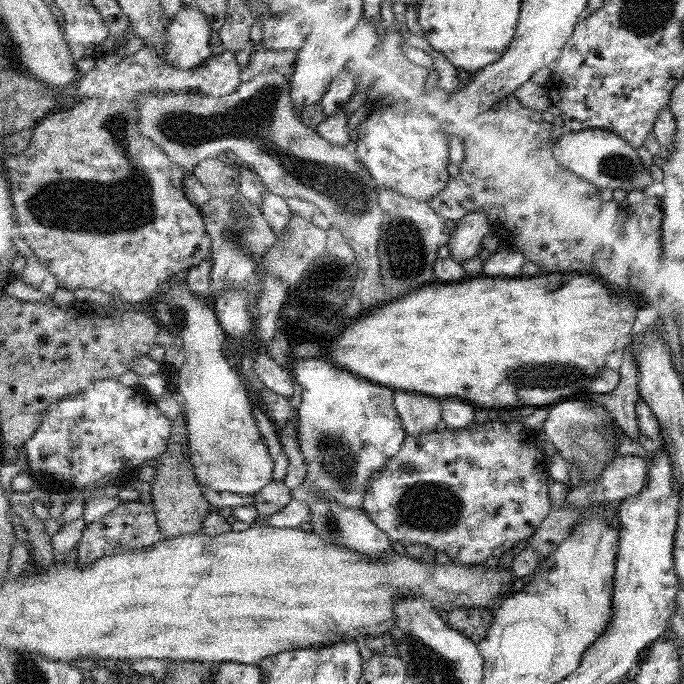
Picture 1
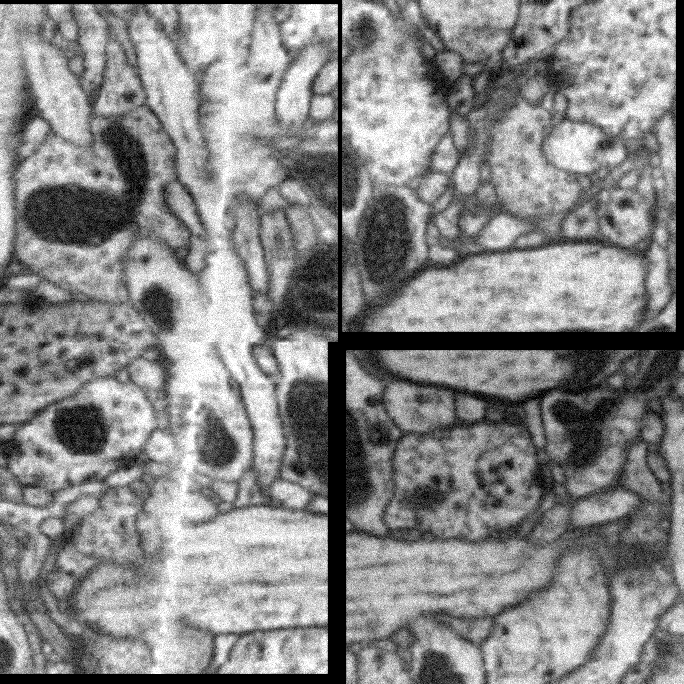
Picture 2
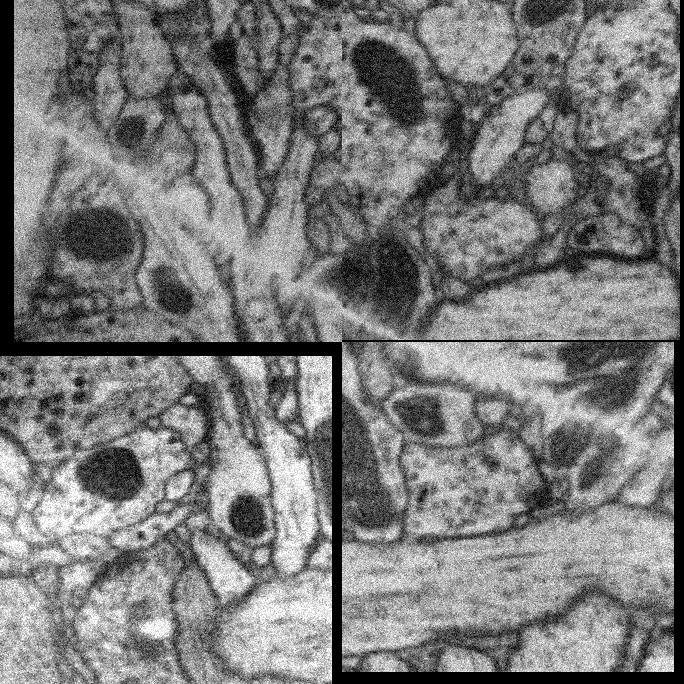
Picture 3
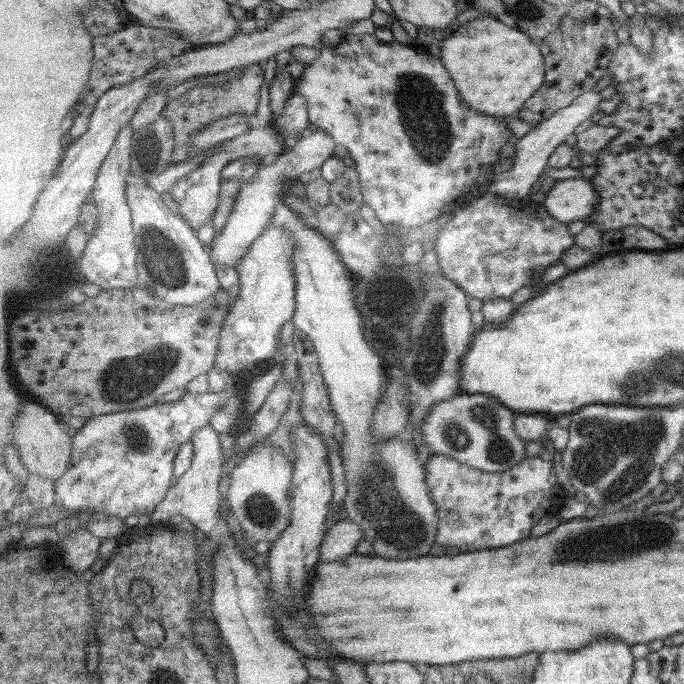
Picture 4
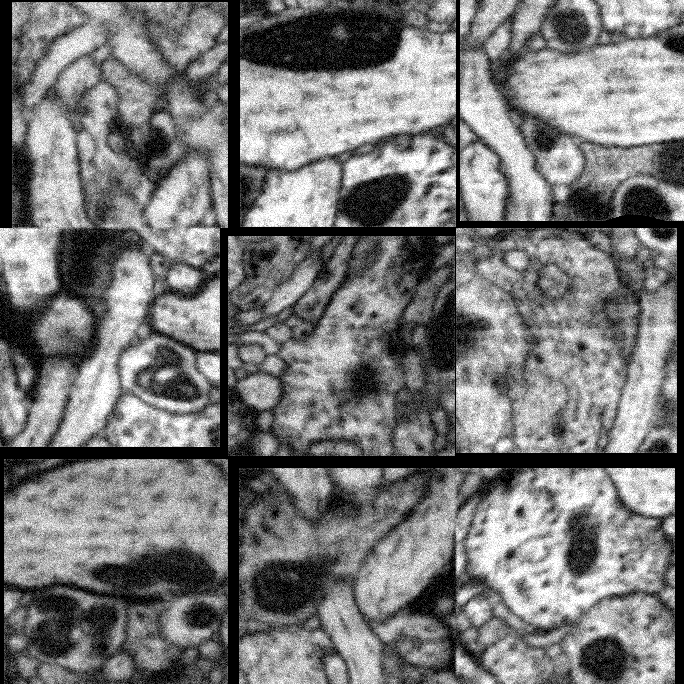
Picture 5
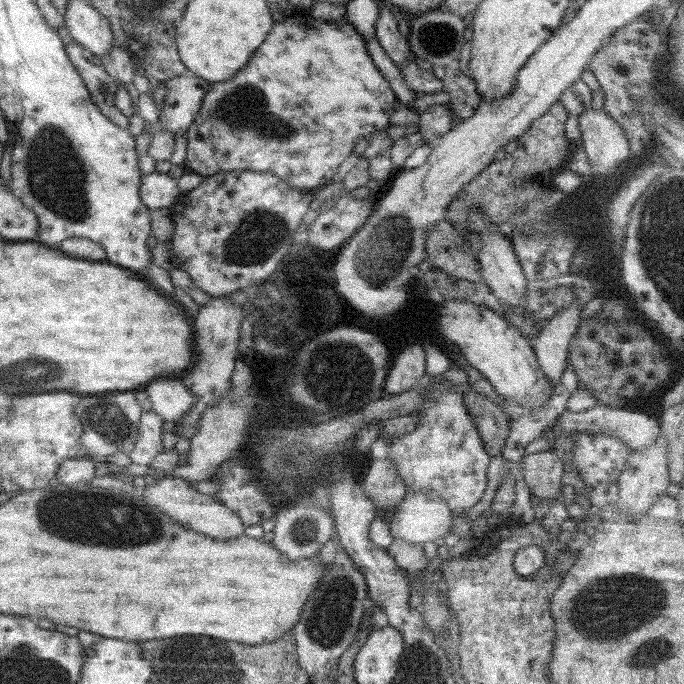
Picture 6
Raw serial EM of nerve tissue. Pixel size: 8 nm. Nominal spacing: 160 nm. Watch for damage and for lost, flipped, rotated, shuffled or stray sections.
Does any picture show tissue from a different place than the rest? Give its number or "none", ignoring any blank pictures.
none

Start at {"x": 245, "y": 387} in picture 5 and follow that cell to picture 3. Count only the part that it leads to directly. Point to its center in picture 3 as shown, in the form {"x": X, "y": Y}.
{"x": 552, "y": 185}

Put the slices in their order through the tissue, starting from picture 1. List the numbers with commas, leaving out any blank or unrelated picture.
1, 2, 3, 4, 5, 6

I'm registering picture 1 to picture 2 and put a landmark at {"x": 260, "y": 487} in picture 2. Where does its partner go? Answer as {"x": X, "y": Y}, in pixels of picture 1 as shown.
{"x": 278, "y": 510}

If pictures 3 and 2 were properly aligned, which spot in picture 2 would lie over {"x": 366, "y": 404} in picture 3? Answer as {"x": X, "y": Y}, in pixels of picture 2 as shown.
{"x": 360, "y": 394}

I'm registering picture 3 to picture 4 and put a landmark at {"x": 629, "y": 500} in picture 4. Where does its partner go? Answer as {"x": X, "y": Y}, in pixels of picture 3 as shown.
{"x": 613, "y": 478}

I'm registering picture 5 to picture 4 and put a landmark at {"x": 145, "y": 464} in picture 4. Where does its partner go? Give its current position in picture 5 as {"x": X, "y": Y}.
{"x": 308, "y": 678}

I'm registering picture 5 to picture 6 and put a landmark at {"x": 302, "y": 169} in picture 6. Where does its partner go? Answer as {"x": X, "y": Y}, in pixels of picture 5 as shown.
{"x": 557, "y": 606}

